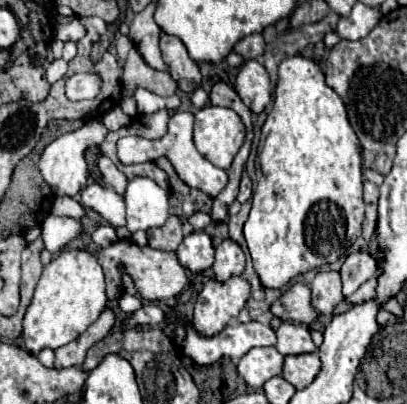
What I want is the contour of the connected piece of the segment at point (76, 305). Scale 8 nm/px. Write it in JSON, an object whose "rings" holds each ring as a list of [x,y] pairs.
{"rings":[[[63,249],[47,267],[43,267],[43,275],[23,319],[23,341],[35,355],[43,347],[63,347],[77,339],[101,315],[105,305],[105,279],[97,257],[87,249]]]}

